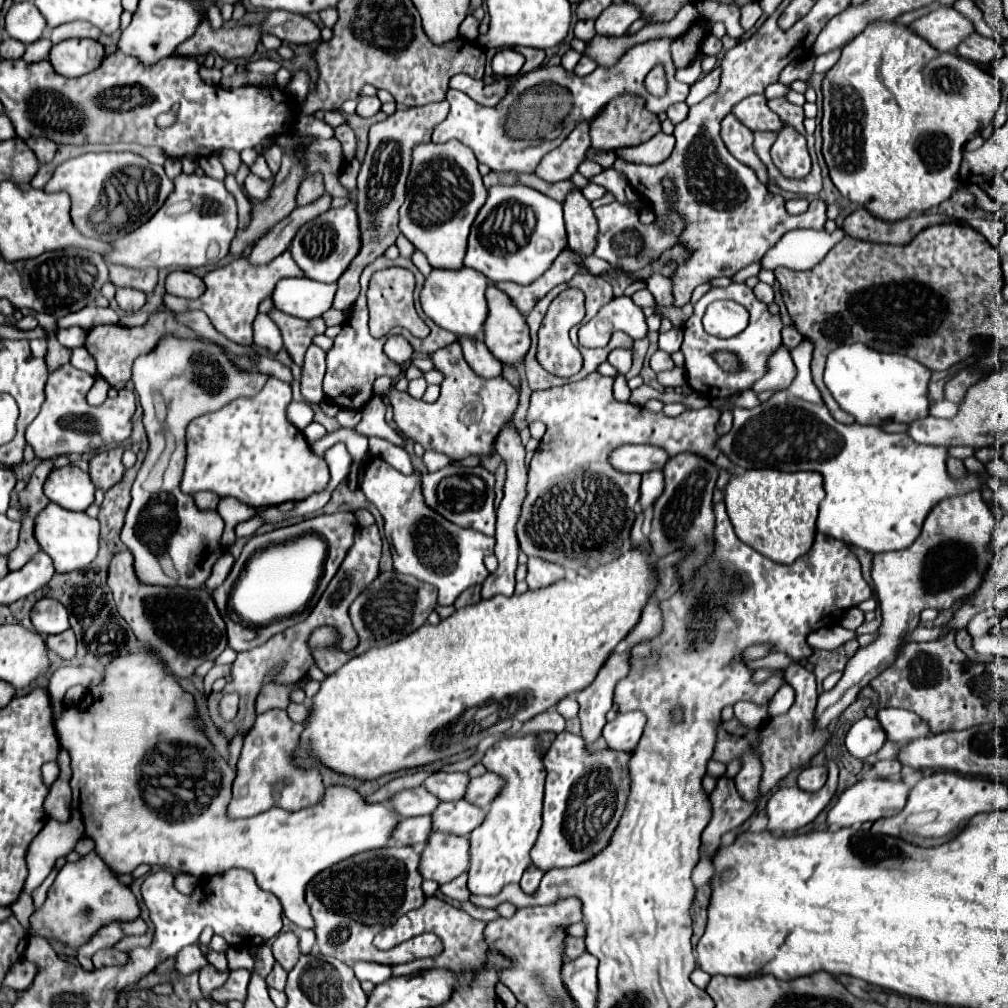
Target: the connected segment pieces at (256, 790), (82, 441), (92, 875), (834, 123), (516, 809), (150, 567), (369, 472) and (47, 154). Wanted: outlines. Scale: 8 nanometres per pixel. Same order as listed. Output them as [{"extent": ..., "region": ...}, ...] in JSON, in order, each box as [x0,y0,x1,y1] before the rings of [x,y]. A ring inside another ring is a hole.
[{"extent":[229,709,323,817],"region":[[[269,709],[255,717],[251,731],[245,735],[245,745],[237,763],[237,777],[233,783],[233,799],[229,803],[229,817],[253,817],[271,807],[299,811],[315,805],[323,797],[323,779],[315,765],[299,767],[293,759],[299,747],[301,723],[293,723],[283,709]],[[313,777],[313,781],[309,779]]]},{"extent":[27,363,135,459],"region":[[[71,363],[57,369],[49,375],[45,385],[45,401],[41,405],[39,415],[27,427],[27,443],[33,447],[35,457],[39,459],[55,459],[59,455],[83,455],[97,451],[107,445],[119,445],[131,437],[133,423],[131,417],[135,413],[135,395],[129,389],[121,389],[115,399],[107,399],[99,407],[91,407],[85,401],[87,391],[93,387],[93,377],[85,371],[75,369]]]},{"extent":[29,853,141,949],"region":[[[87,853],[75,863],[65,863],[57,873],[45,903],[29,917],[29,933],[55,939],[69,949],[83,947],[101,927],[113,921],[133,921],[141,913],[131,889],[123,885],[97,853]]]},{"extent":[823,23,1001,221],"region":[[[871,23],[863,33],[859,33],[849,45],[843,47],[839,61],[827,71],[823,79],[823,157],[829,167],[829,175],[833,185],[841,191],[843,197],[851,199],[857,205],[863,205],[873,217],[881,221],[901,221],[913,213],[923,213],[947,201],[959,189],[959,165],[963,159],[963,149],[969,139],[981,133],[991,121],[1001,101],[1001,81],[979,69],[975,63],[957,57],[953,53],[935,51],[925,39],[915,35],[907,27],[899,27],[895,23]]]},{"extent":[469,735,545,895],"region":[[[537,735],[497,741],[481,759],[487,771],[497,773],[505,785],[491,801],[485,821],[471,831],[469,889],[473,895],[497,895],[503,885],[517,883],[531,865],[529,851],[541,829],[545,767],[537,745]]]},{"extent":[121,335,269,589],"region":[[[163,335],[151,353],[135,359],[133,385],[143,407],[143,425],[149,439],[149,451],[131,489],[131,505],[121,529],[121,541],[133,553],[135,575],[141,583],[161,587],[181,585],[195,589],[209,579],[215,561],[225,553],[219,543],[223,533],[223,519],[217,511],[201,511],[193,497],[179,489],[185,465],[185,429],[191,419],[217,411],[233,399],[253,397],[267,383],[267,379],[269,375],[265,373],[239,369],[233,361],[229,361],[225,349],[209,339]],[[195,353],[209,353],[221,363],[221,367],[225,367],[227,381],[217,393],[209,393],[205,387],[193,383],[191,359]],[[159,553],[169,555],[175,569],[179,571],[179,581],[165,575],[159,563]]]},{"extent":[361,457,495,605],"region":[[[371,457],[365,463],[365,477],[361,489],[367,501],[371,501],[385,519],[387,539],[391,537],[391,545],[395,547],[393,551],[395,569],[399,573],[435,585],[439,589],[437,605],[453,605],[455,599],[467,587],[483,583],[487,579],[483,559],[487,555],[493,555],[495,539],[479,531],[455,527],[451,521],[427,509],[423,503],[417,471],[413,475],[403,475],[397,469],[389,467],[389,463],[385,463],[383,459]]]},{"extent":[25,137,57,163],"region":[[[33,137],[33,139],[27,139],[25,143],[37,155],[39,163],[49,163],[57,151],[57,145],[47,137]]]}]

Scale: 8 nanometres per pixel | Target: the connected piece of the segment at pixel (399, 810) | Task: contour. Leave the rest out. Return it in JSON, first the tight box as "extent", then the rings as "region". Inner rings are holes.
{"extent":[387,785,439,817],"region":[[[421,785],[415,789],[405,789],[395,793],[387,805],[399,815],[399,817],[417,817],[417,815],[431,815],[439,801]]]}

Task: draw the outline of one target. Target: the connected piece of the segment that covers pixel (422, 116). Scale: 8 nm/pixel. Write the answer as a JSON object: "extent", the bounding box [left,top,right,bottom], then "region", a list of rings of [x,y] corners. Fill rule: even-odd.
{"extent":[333,100,449,309],"region":[[[444,100],[423,107],[399,109],[385,121],[375,123],[371,127],[369,149],[357,177],[357,213],[359,213],[359,227],[361,227],[361,251],[353,259],[351,267],[337,281],[337,293],[333,301],[335,309],[349,309],[355,303],[359,295],[359,275],[363,267],[375,261],[379,255],[383,255],[385,249],[393,245],[397,235],[401,233],[397,221],[399,221],[399,207],[403,205],[405,199],[405,179],[409,175],[411,149],[417,143],[431,141],[431,133],[435,125],[439,125],[447,117],[449,108],[449,102]]]}

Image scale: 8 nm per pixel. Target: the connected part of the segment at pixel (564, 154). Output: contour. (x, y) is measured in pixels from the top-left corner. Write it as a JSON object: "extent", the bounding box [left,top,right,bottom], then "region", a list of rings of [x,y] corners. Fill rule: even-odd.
{"extent":[535,119,591,183],"region":[[[591,119],[579,123],[571,131],[571,135],[563,141],[563,145],[559,145],[557,149],[553,149],[551,153],[547,153],[541,159],[541,163],[535,171],[541,179],[555,183],[555,181],[569,179],[577,171],[577,165],[585,159],[585,151],[591,145],[589,123],[591,123]]]}

